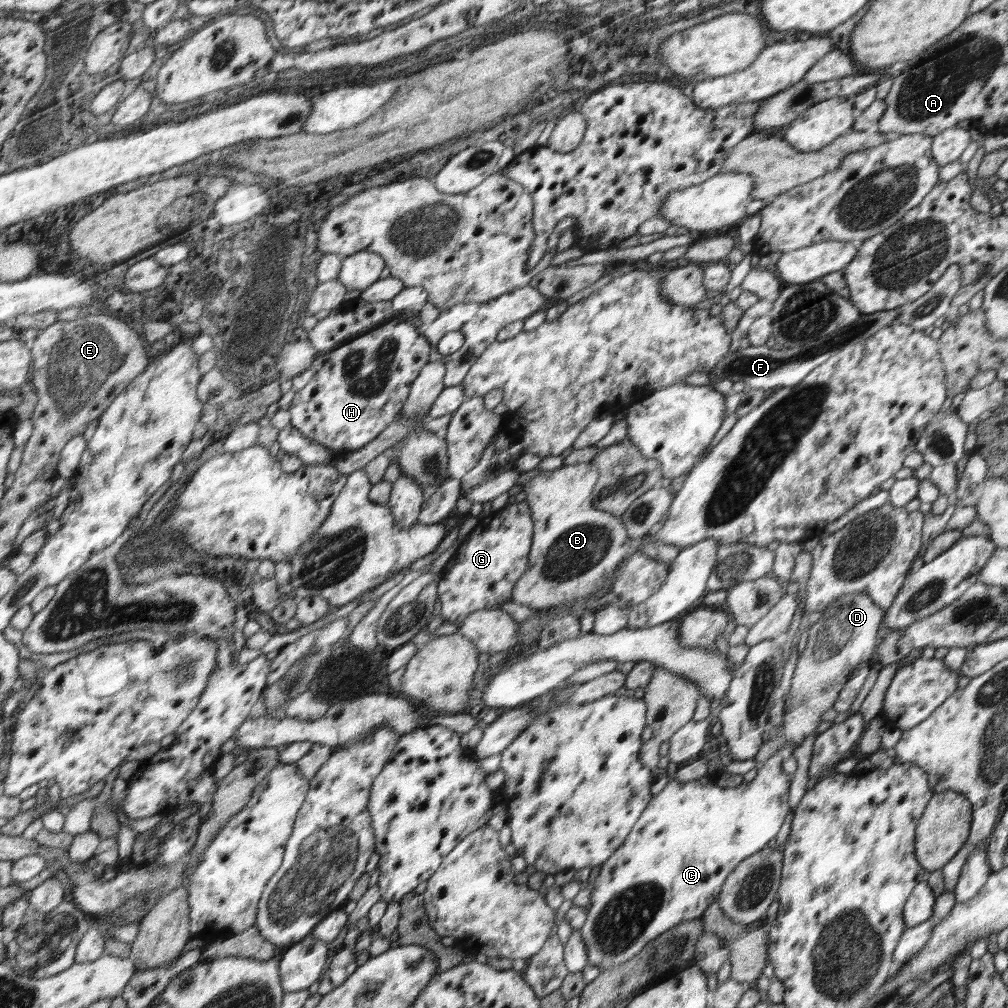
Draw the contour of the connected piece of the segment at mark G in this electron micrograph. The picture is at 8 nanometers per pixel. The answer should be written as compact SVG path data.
M525 500L519 503L511 501L508 507L502 508L501 511L492 512L484 520L480 520L454 552L453 557L445 564L444 570L439 572L441 577L437 586L437 595L440 604L442 604L443 623L454 622L456 626L460 626L475 610L496 609L511 601L514 583L523 576L523 572L528 568L532 539L531 508Z

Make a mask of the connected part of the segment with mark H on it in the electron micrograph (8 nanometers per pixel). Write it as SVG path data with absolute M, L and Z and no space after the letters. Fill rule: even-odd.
M391 319L381 327L336 348L310 382L294 395L287 409L291 417L290 425L306 438L340 455L355 452L370 444L391 422L403 416L411 386L430 362L431 343L418 327L416 319Z

